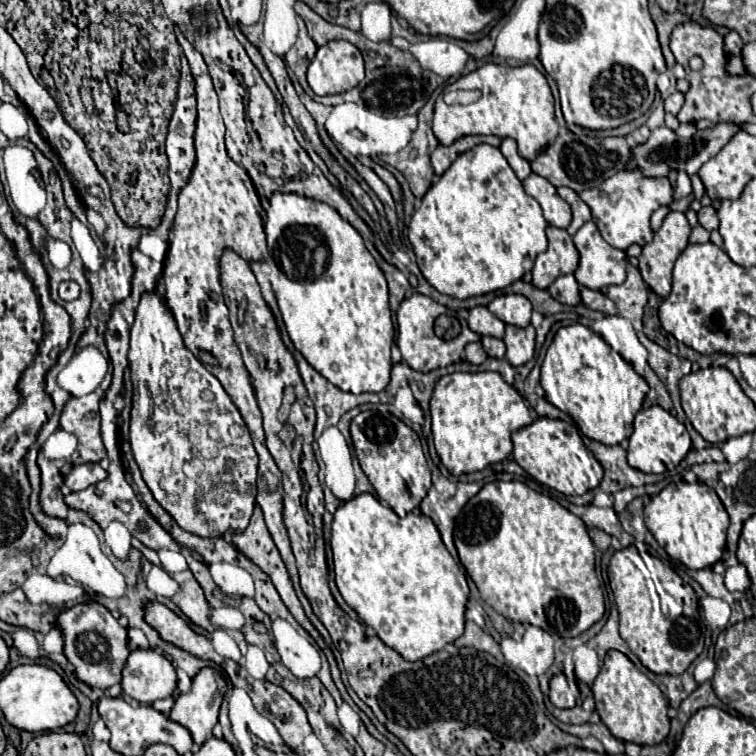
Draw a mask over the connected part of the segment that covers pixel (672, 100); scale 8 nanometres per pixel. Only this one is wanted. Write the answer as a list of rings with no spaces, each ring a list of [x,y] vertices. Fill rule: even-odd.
[[[676,91],[676,93],[672,93],[672,95],[666,99],[666,111],[672,113],[672,115],[678,115],[682,103],[684,103],[684,95],[682,95],[680,91]]]

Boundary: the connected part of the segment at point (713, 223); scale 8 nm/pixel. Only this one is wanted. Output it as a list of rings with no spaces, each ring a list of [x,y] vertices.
[[[702,207],[698,211],[698,221],[704,229],[712,231],[712,229],[718,229],[718,215],[716,215],[716,209],[714,207]]]

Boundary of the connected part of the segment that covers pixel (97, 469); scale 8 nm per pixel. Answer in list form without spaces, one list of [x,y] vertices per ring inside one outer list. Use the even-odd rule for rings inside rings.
[[[86,463],[86,465],[74,465],[72,471],[64,477],[64,487],[68,491],[82,491],[98,481],[102,481],[106,471],[98,463]]]

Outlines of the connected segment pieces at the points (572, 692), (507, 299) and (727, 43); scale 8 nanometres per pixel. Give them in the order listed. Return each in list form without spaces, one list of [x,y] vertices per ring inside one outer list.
[[[563,673],[551,678],[548,697],[554,706],[560,709],[570,709],[576,705],[579,695],[577,685],[570,684]]]
[[[498,295],[488,303],[488,309],[508,325],[528,327],[532,315],[532,303],[522,295]]]
[[[730,31],[724,37],[724,51],[726,51],[726,55],[740,55],[742,53],[742,41],[734,31]]]

